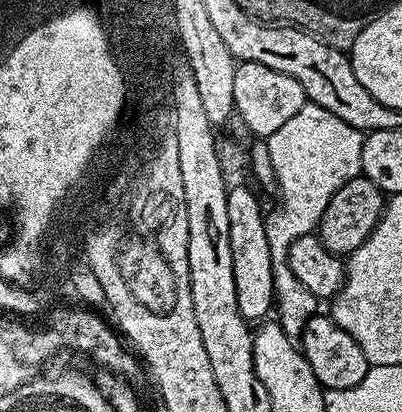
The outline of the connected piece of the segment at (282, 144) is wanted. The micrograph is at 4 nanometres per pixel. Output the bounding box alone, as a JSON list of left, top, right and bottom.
[265,103,363,236]

